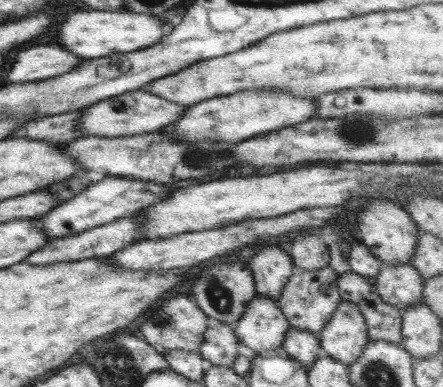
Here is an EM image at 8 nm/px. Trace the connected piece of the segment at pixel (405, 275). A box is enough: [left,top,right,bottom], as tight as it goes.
[375,263,424,314]

